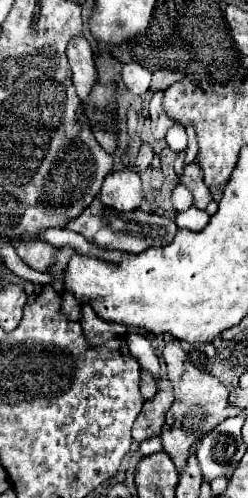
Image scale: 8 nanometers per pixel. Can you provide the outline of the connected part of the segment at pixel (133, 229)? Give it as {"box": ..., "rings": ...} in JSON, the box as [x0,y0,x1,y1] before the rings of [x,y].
{"box":[66,199,178,253],"rings":[[[94,199],[74,221],[68,221],[66,229],[84,235],[88,241],[94,241],[94,245],[102,245],[106,249],[126,249],[128,253],[140,253],[148,247],[164,247],[174,239],[178,231],[176,223],[166,217],[146,213],[142,209],[122,213],[102,205],[100,199]]]}

